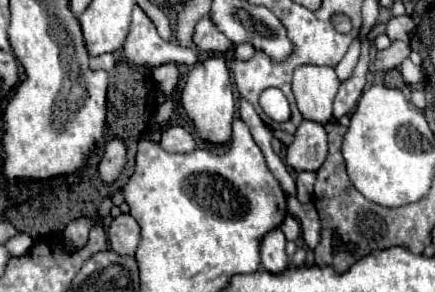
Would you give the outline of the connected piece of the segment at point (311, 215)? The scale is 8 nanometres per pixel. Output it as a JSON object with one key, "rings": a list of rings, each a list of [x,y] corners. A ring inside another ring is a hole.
{"rings":[[[313,203],[305,205],[305,215],[301,217],[301,229],[303,229],[303,241],[307,243],[307,247],[315,249],[321,241],[321,221]]]}

